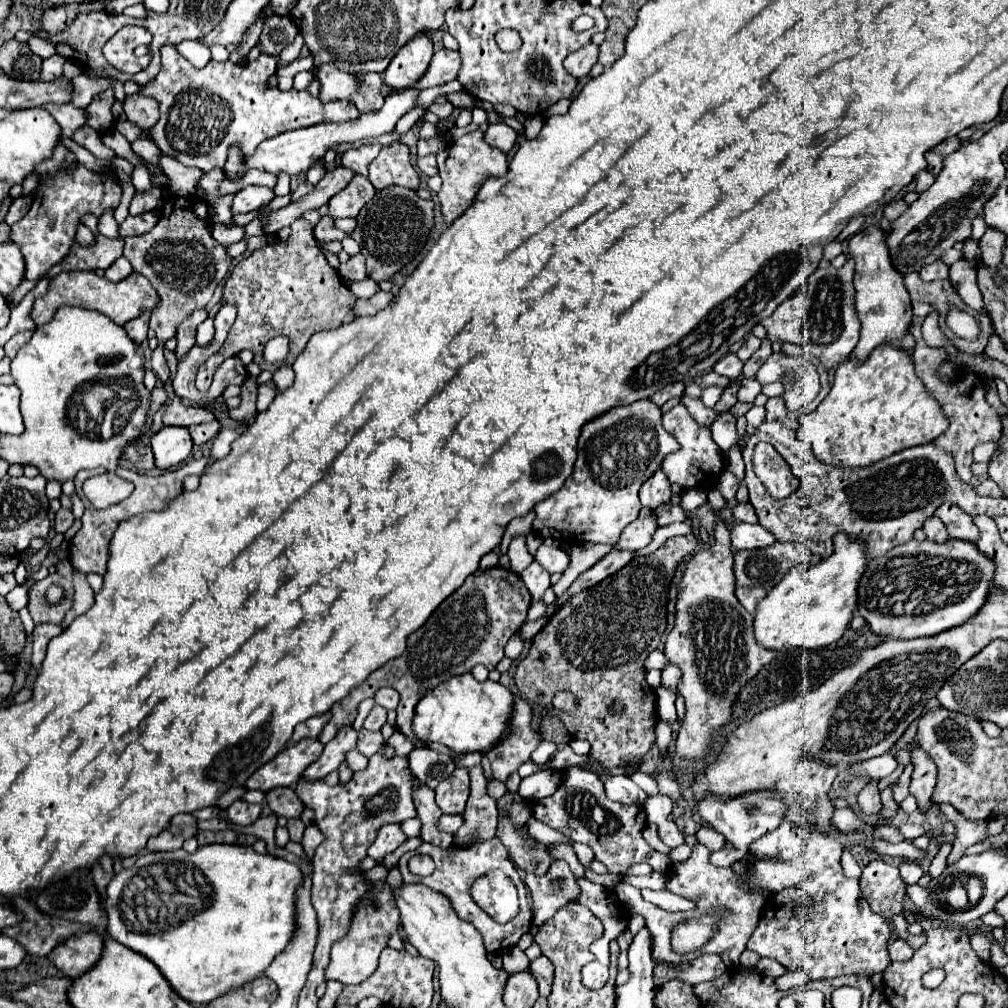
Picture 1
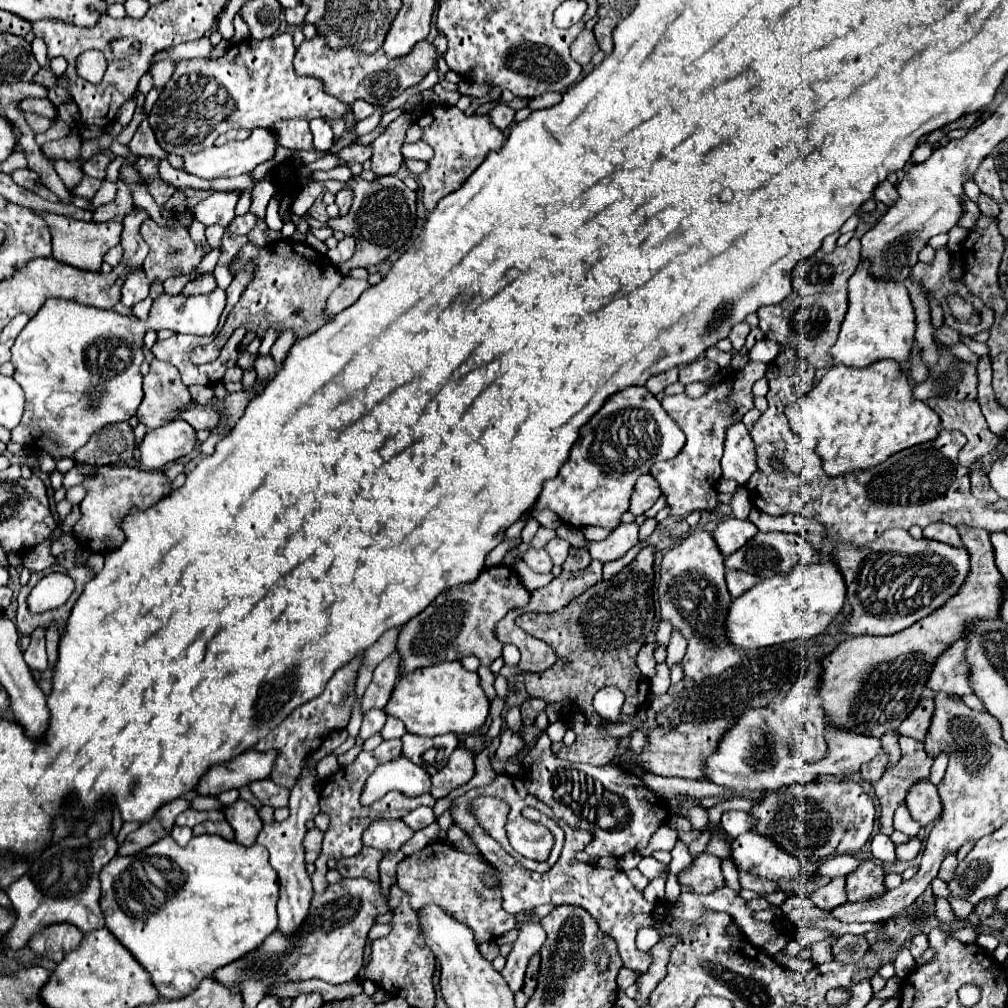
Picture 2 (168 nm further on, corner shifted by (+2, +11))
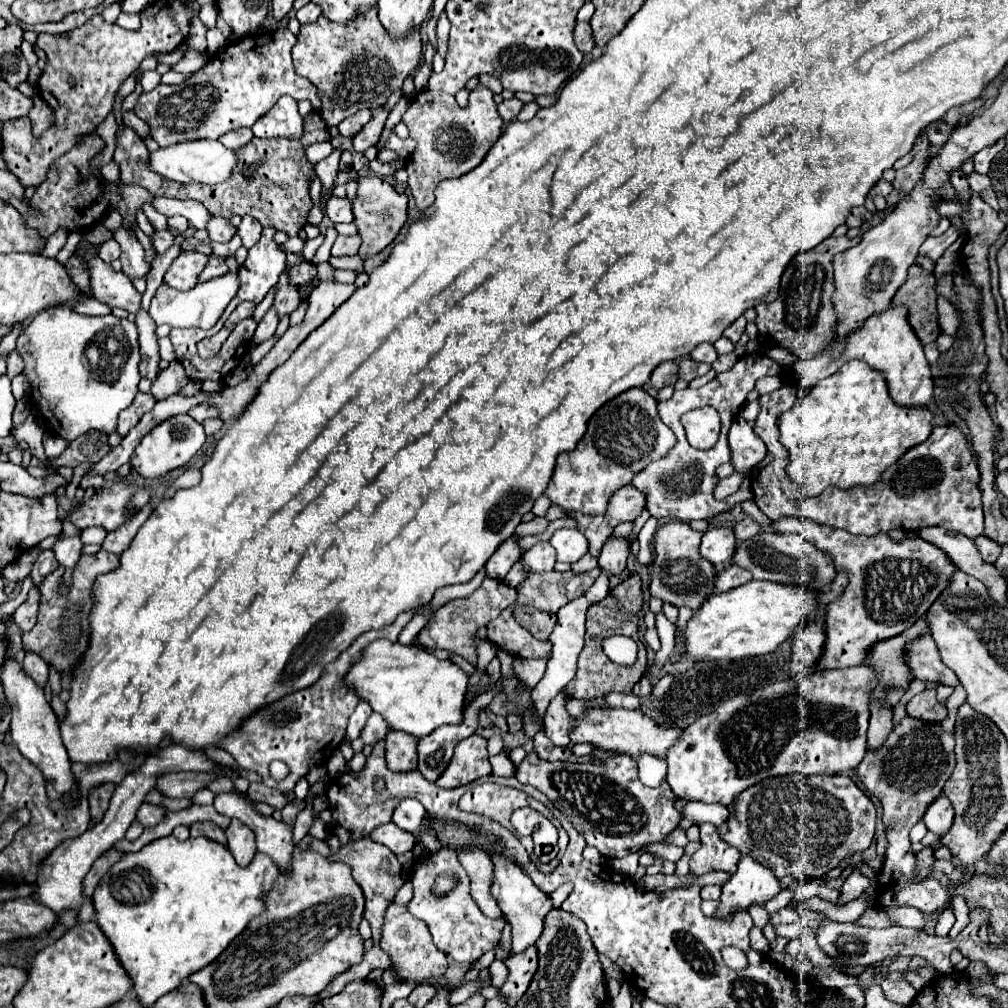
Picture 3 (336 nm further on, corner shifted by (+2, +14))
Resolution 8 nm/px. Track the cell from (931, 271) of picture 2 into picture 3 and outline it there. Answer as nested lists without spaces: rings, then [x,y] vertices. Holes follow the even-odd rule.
[[[950,227],[940,237],[928,237],[920,247],[920,255],[930,257],[932,261],[938,261],[944,255],[944,251],[958,239],[958,235],[960,235],[960,231],[956,227]]]

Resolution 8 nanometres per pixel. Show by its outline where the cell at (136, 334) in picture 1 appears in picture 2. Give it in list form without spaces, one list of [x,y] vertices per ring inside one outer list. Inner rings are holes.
[[[138,268],[138,272],[130,272],[122,284],[122,304],[126,308],[132,308],[136,302],[144,300],[148,296],[148,278],[144,276],[144,270]]]

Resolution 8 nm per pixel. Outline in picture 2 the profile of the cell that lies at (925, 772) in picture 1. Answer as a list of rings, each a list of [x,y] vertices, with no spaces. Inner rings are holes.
[[[920,780],[912,786],[912,790],[906,796],[906,804],[908,804],[908,810],[910,810],[912,818],[916,822],[920,822],[922,826],[938,820],[940,814],[942,814],[938,790],[928,780]]]

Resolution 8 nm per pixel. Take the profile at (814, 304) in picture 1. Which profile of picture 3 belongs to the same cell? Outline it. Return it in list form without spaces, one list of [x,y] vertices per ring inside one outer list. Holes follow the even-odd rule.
[[[828,237],[810,251],[798,253],[786,267],[780,283],[780,295],[774,303],[760,303],[756,307],[756,325],[760,341],[766,347],[782,347],[800,357],[816,357],[836,339],[836,309],[832,303],[836,283],[832,257],[860,243],[860,237]]]

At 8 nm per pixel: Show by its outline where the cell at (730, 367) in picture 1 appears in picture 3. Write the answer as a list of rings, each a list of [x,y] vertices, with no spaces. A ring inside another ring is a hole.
[[[702,343],[702,345],[698,345],[698,347],[690,353],[690,357],[692,357],[692,359],[696,359],[696,361],[714,363],[714,361],[718,359],[718,353],[716,353],[714,345],[710,345],[710,343]]]

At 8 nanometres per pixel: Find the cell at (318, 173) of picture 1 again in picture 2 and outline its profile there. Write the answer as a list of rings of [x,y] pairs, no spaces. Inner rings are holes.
[[[278,120],[270,126],[280,136],[280,146],[288,150],[312,150],[312,134],[306,120]]]

